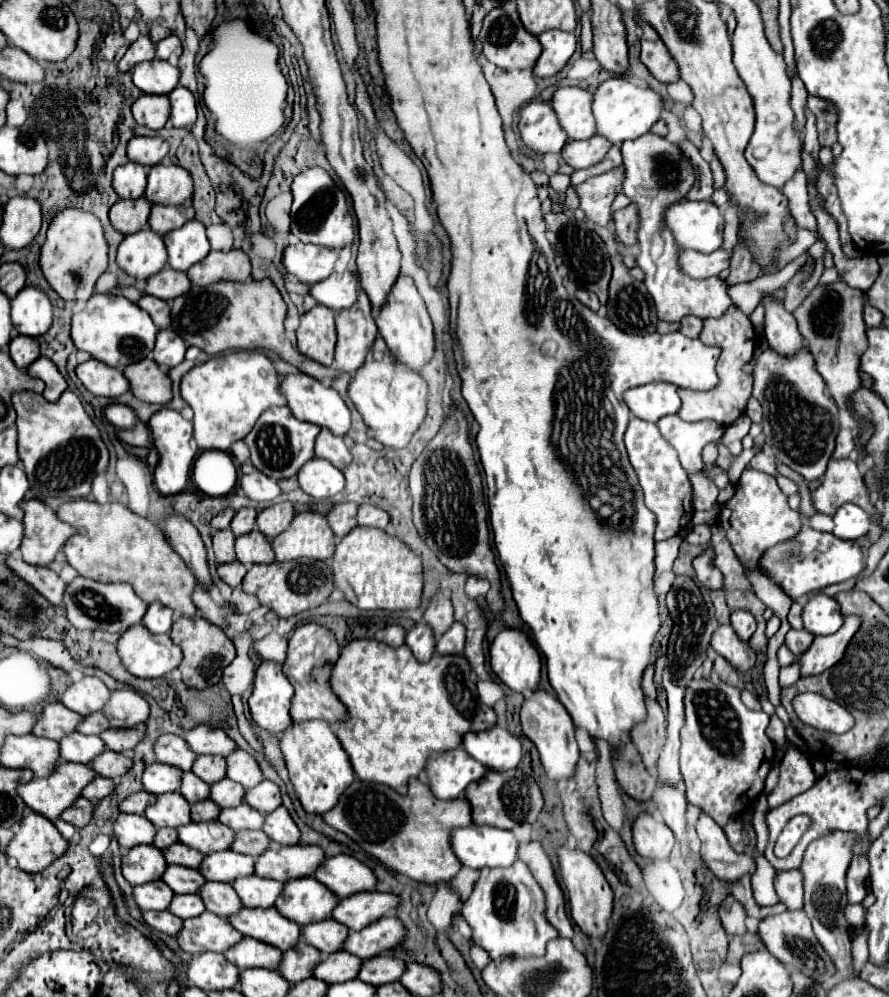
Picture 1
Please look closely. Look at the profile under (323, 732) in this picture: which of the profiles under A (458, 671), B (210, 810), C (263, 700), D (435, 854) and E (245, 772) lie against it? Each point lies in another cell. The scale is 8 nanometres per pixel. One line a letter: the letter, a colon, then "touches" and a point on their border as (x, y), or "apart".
A: touches (345, 751)
B: apart
C: touches (286, 729)
D: touches (339, 798)
E: apart

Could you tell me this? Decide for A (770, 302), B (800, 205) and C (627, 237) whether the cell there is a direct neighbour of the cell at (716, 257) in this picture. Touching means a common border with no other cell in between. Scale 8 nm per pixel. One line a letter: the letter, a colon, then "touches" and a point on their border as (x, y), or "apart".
A: apart
B: apart
C: apart

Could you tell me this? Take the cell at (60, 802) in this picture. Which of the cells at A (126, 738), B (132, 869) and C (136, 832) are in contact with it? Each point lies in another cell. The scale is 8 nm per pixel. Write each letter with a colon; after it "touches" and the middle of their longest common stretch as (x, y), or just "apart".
A: apart
B: apart
C: apart

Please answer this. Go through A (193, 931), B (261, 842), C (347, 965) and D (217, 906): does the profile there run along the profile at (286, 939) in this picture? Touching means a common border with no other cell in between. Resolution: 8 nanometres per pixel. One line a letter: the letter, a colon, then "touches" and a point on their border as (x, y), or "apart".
A: touches (235, 928)
B: apart
C: apart
D: touches (236, 913)

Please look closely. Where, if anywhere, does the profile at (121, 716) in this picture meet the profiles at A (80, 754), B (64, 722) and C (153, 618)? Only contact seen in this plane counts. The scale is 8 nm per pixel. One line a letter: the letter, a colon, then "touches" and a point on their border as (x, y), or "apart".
A: apart
B: apart
C: apart

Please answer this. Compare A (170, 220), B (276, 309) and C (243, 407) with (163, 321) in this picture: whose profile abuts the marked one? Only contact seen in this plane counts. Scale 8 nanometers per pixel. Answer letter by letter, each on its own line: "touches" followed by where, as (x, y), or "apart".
A: apart
B: touches (170, 315)
C: apart

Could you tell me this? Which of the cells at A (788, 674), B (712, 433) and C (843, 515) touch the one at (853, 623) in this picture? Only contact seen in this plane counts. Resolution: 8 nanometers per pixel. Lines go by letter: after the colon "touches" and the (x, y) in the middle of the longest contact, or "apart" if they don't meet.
A: touches (799, 667)
B: apart
C: apart

